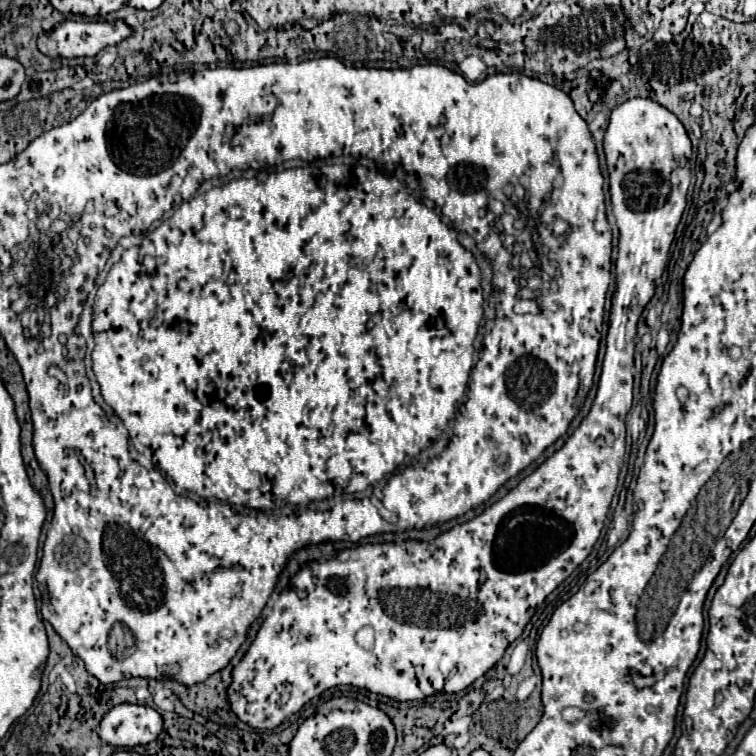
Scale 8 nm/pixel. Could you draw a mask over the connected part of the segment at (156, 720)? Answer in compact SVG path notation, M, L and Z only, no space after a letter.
M118 704L100 722L98 736L116 748L132 748L158 738L162 716L148 706Z

